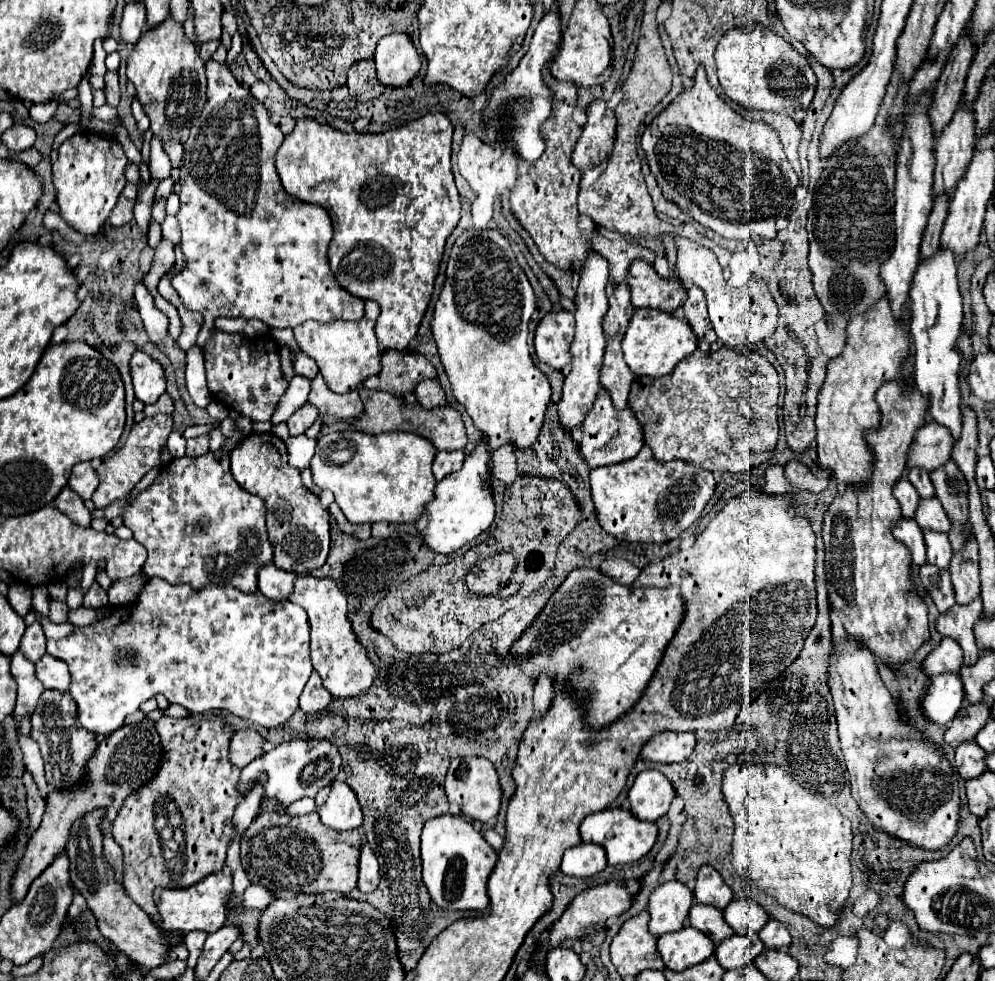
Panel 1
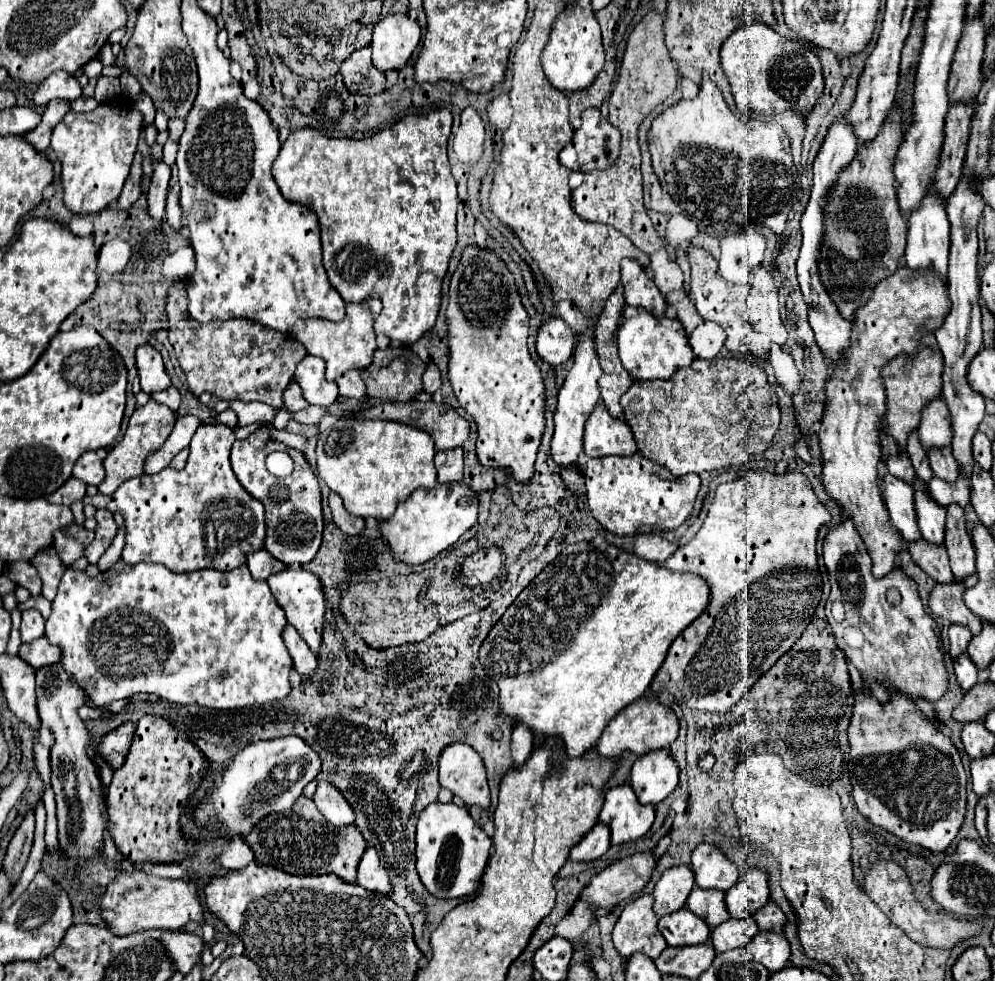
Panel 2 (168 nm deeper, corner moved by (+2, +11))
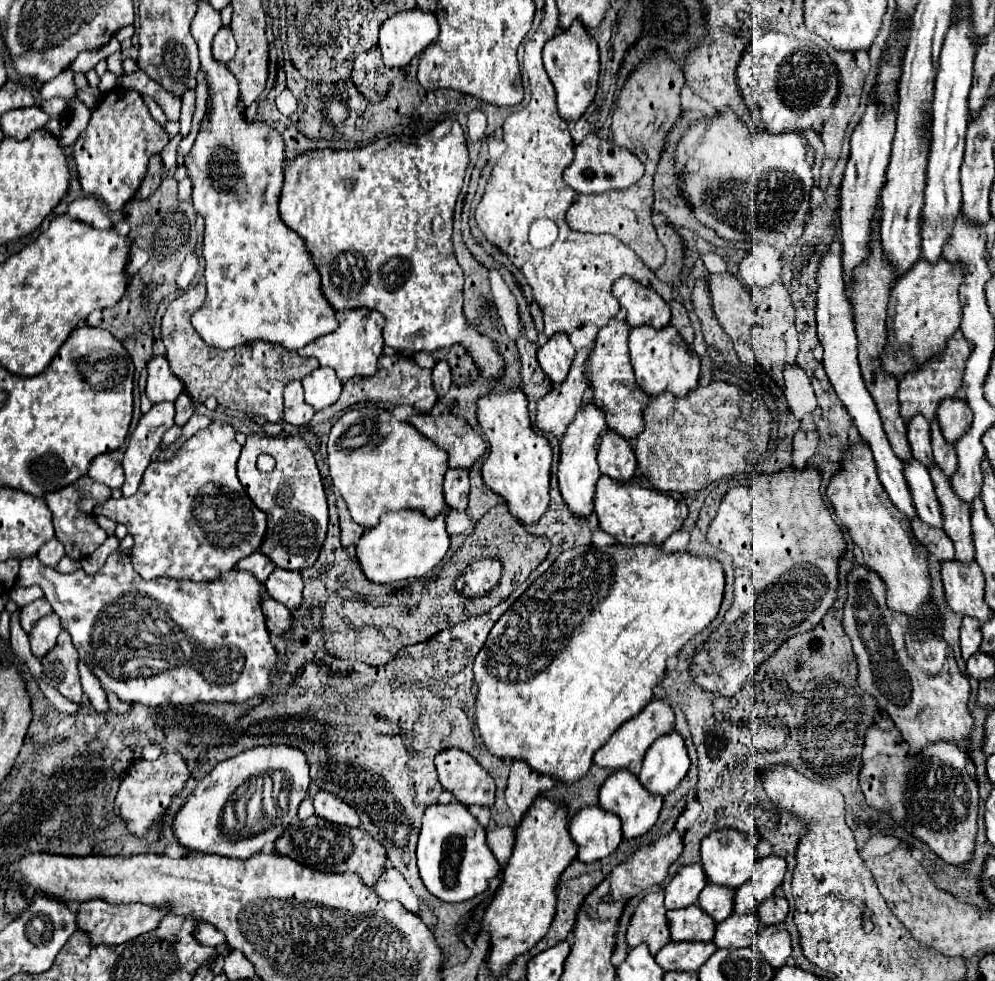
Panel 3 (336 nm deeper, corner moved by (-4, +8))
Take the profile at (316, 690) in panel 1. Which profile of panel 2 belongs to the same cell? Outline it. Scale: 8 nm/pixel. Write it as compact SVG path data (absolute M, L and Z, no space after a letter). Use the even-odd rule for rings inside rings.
M287 625L287 629L283 629L283 643L287 645L287 651L291 653L293 665L299 671L301 677L311 675L315 671L315 655L311 653L311 649L307 649L307 643L299 637L297 629Z

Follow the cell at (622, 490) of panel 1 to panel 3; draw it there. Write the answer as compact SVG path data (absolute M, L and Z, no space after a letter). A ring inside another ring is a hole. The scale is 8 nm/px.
M601 474L595 492L595 514L603 532L615 536L619 544L659 544L673 532L681 530L689 516L689 508L683 494L665 494L655 488L645 488L637 478L627 482L611 480Z

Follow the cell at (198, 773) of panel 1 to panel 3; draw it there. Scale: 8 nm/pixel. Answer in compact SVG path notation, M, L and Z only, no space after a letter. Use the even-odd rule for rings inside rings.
M179 752L161 754L157 760L145 758L135 760L115 796L115 816L123 818L129 834L147 836L149 830L159 822L159 818L169 808L173 796L177 796L183 790L189 778L191 770L187 766L187 760Z

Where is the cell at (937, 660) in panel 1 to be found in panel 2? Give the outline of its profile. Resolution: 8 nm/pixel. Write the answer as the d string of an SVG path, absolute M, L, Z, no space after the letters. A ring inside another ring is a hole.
M951 625L949 627L949 639L951 639L951 657L959 657L965 653L969 641L971 641L971 631L965 625Z

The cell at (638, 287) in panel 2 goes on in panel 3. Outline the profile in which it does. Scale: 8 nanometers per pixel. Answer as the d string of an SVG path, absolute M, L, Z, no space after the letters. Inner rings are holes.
M621 276L613 284L613 296L627 308L627 322L631 328L643 324L663 328L669 324L669 306L651 286L643 286L631 276Z

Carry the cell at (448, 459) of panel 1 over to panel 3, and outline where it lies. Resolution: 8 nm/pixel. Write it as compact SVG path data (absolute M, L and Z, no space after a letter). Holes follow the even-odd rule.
M449 468L445 472L445 502L453 510L465 510L469 498L469 470L465 468Z

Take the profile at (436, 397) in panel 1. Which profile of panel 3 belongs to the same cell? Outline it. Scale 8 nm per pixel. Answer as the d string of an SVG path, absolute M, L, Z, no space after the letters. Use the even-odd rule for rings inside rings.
M445 360L437 362L433 368L433 386L435 386L435 392L439 396L445 396L449 386L451 386L451 370L449 370L449 364Z

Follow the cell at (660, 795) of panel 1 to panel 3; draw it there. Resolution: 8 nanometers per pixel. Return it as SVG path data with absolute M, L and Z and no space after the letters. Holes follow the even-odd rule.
M677 732L655 740L643 758L639 782L659 796L673 792L689 770L689 756L683 738Z

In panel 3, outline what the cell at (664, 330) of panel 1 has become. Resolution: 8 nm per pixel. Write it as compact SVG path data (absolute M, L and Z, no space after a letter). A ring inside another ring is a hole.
M637 326L629 332L629 354L635 370L637 384L649 394L659 394L669 390L675 396L685 396L685 392L693 390L699 380L699 356L687 346L681 334L673 326L665 326L655 330L651 326Z

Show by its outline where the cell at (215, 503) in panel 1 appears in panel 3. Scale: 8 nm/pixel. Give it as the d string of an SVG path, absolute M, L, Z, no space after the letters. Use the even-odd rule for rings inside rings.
M215 420L209 428L191 436L169 462L151 462L139 490L131 498L109 498L103 506L95 506L95 514L125 524L135 538L131 562L143 580L159 576L195 582L217 580L221 574L235 570L241 558L259 550L267 530L267 516L251 502L237 478L239 452L241 444L235 440L235 428L223 420Z

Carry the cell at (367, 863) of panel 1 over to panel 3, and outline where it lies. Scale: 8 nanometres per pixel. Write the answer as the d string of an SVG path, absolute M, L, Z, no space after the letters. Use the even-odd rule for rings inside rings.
M387 866L385 872L379 876L379 880L375 882L373 890L377 892L377 896L381 896L383 900L397 900L401 902L407 910L415 912L419 910L419 900L413 894L411 886L405 882L405 878L401 876L401 872L397 872L397 868Z

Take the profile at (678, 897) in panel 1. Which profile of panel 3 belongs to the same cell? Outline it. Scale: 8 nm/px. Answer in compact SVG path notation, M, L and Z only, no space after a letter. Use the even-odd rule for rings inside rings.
M701 864L683 866L665 888L665 908L679 910L697 904L697 896L703 888L705 888L705 872L701 872Z

